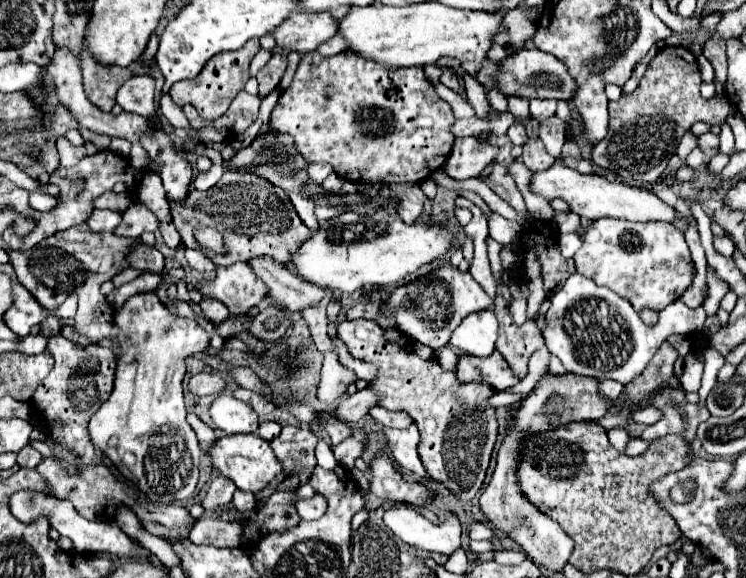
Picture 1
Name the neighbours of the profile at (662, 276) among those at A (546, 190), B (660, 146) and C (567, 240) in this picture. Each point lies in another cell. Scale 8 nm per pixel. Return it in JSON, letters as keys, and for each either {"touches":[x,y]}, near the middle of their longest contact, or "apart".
{"A":{"touches":[630,220]},"B":"apart","C":{"touches":[581,243]}}

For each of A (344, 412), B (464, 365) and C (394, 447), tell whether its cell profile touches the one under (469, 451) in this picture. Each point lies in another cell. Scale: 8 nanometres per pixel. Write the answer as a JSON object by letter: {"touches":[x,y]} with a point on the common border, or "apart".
{"A":{"touches":[376,393]},"B":{"touches":[474,380]},"C":{"touches":[417,449]}}

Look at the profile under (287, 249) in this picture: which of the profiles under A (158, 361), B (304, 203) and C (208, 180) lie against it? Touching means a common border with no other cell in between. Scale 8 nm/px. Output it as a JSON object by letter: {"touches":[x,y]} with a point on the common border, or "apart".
{"A":"apart","B":{"touches":[297,214]},"C":{"touches":[211,187]}}

